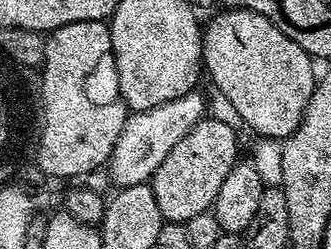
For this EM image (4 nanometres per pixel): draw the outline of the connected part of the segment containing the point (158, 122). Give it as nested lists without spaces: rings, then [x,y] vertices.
[[[191,92],[151,110],[131,113],[110,153],[109,181],[113,185],[115,182],[115,187],[118,188],[149,183],[156,168],[160,168],[164,156],[168,156],[168,152],[172,152],[172,148],[176,148],[176,144],[184,140],[186,133],[202,121],[207,110],[207,99],[201,98],[198,92]]]

